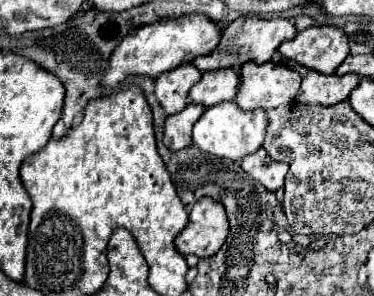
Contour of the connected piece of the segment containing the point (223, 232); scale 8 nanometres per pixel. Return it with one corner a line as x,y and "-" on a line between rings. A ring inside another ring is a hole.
200,198
188,216
186,228
174,238
180,254
196,254
198,258
214,256
228,236
228,218
220,202

